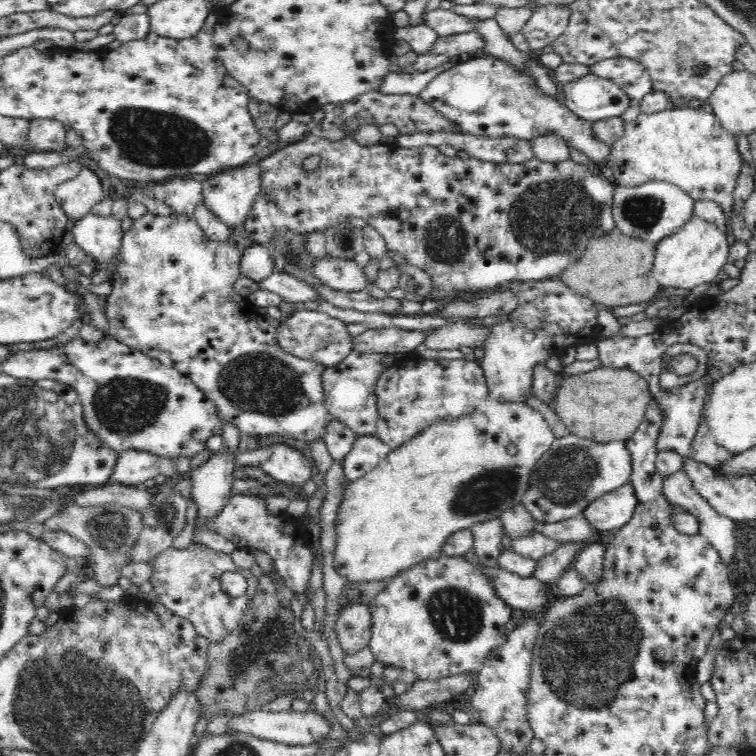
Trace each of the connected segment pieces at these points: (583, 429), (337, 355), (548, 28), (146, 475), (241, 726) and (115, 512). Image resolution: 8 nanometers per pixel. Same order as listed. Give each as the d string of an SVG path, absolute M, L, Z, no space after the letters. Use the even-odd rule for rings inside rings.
M602 366L584 374L563 376L558 385L552 409L564 422L569 434L601 443L627 441L640 426L648 403L652 402L649 384L637 372L627 368Z
M318 310L294 311L291 316L282 321L276 329L277 343L286 353L305 360L316 361L325 369L340 364L352 352L352 336L346 329L346 323L340 319Z
M549 4L536 9L520 31L528 40L530 50L542 50L562 36L570 15L569 5Z
M124 451L119 453L109 483L137 486L160 474L172 481L188 470L191 470L190 459L186 456L169 459L148 451Z
M265 708L257 711L246 712L234 717L227 725L230 731L246 733L260 739L287 744L288 746L309 745L320 738L327 738L330 732L330 722L318 711L294 711L293 709L272 712Z
M72 502L60 514L48 518L45 528L64 530L83 542L92 556L89 575L101 586L117 585L125 565L131 563L131 551L136 547L136 538L142 532L142 513L118 503L104 506L78 506Z

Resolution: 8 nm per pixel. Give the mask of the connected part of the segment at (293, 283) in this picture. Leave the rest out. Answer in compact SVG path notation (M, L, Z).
M272 272L266 280L260 280L258 286L279 294L285 302L312 302L320 298L320 293L314 285L282 272Z

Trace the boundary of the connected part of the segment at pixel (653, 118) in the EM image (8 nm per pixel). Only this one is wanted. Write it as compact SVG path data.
M684 107L681 110L667 109L663 112L641 113L640 116L636 118L633 122L624 124L625 134L620 138L611 148L611 156L608 158L609 162L607 165L607 170L610 174L611 179L614 180L618 185L625 187L640 186L646 182L652 180L665 180L679 186L686 194L689 194L694 200L713 200L713 202L718 202L724 214L731 220L731 212L733 210L733 199L732 194L734 194L734 188L736 188L736 180L740 176L740 169L742 168L742 156L738 150L737 138L730 135L725 128L722 128L720 122L716 119L716 116L710 112L704 112L702 108L692 109L689 107Z

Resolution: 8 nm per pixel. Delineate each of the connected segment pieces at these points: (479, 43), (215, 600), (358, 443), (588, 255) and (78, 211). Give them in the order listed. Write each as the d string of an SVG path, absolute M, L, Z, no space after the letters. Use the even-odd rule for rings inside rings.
M474 29L460 34L450 36L438 36L432 50L426 53L446 54L453 59L461 60L464 56L472 54L484 55L484 37Z
M193 542L186 550L168 548L151 562L154 566L149 581L154 587L152 593L158 595L160 603L169 608L170 612L190 620L198 634L210 643L218 642L239 626L242 616L248 614L248 610L252 610L251 602L257 592L258 578L253 576L250 570L238 568L230 556L231 554L216 552ZM224 572L238 572L243 575L248 582L248 594L238 598L224 594L220 584Z
M375 434L357 436L352 444L352 450L346 454L342 462L345 478L353 481L366 476L388 456L390 451L391 448Z
M614 227L604 234L604 238L590 240L586 252L556 277L576 294L608 307L640 304L649 301L661 289L657 280L648 278L653 268L656 247L656 244L646 240L630 238Z
M82 166L76 178L56 187L55 197L66 217L78 221L91 214L92 208L105 198L103 192L96 172Z

